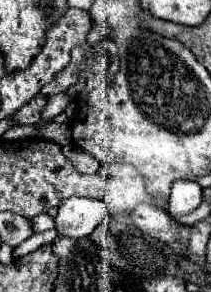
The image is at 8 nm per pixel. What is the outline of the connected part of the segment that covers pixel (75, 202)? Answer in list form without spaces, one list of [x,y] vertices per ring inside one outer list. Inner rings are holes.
[[[71,196],[59,206],[55,228],[61,236],[83,238],[83,236],[89,236],[105,216],[107,216],[107,208],[101,200]]]

